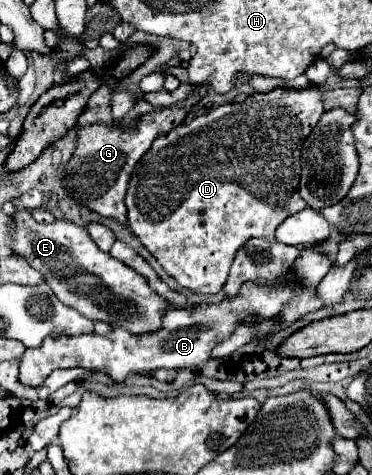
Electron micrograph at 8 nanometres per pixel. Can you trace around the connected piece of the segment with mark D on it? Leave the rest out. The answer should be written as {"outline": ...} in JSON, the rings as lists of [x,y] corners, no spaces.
{"outline":[[[279,87],[267,93],[253,93],[243,103],[215,107],[207,115],[195,117],[191,123],[179,125],[171,133],[155,139],[145,157],[135,165],[125,197],[129,227],[181,287],[219,293],[243,241],[251,237],[273,241],[277,225],[307,207],[299,195],[299,149],[325,113],[325,93],[323,87]]]}

